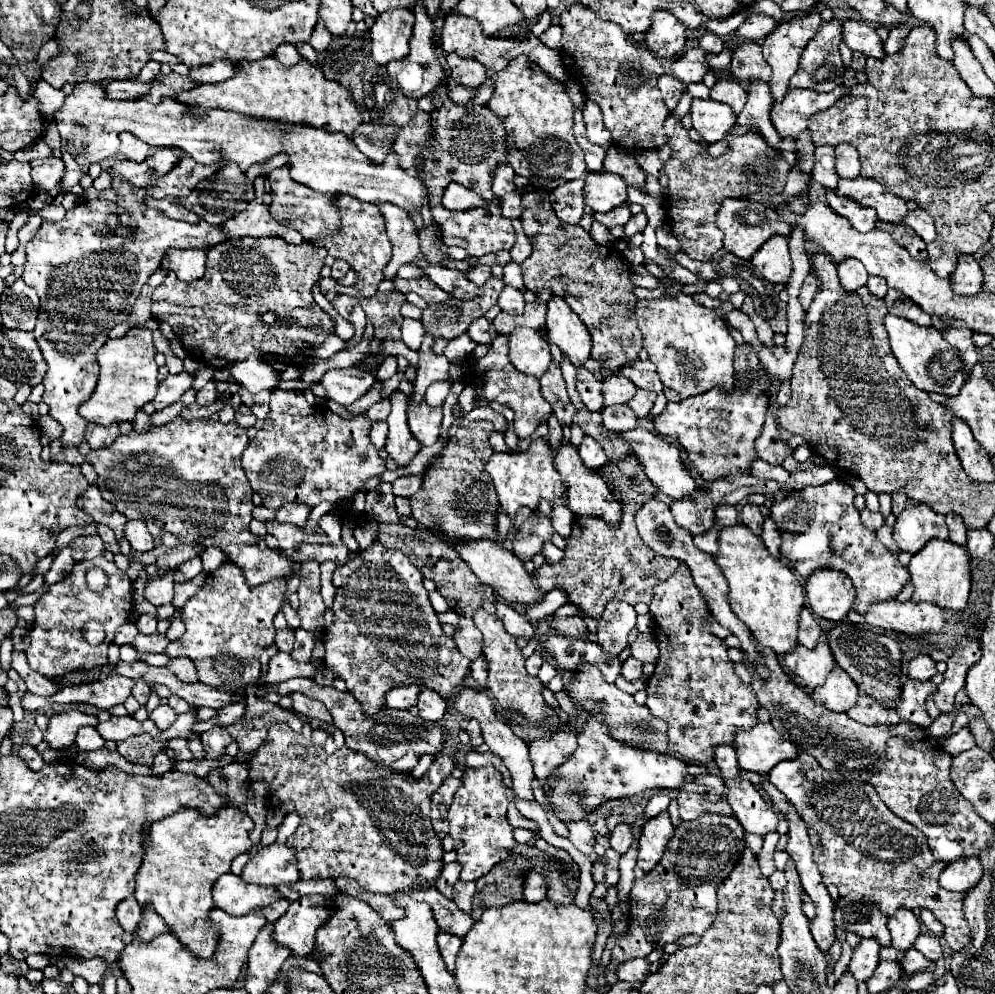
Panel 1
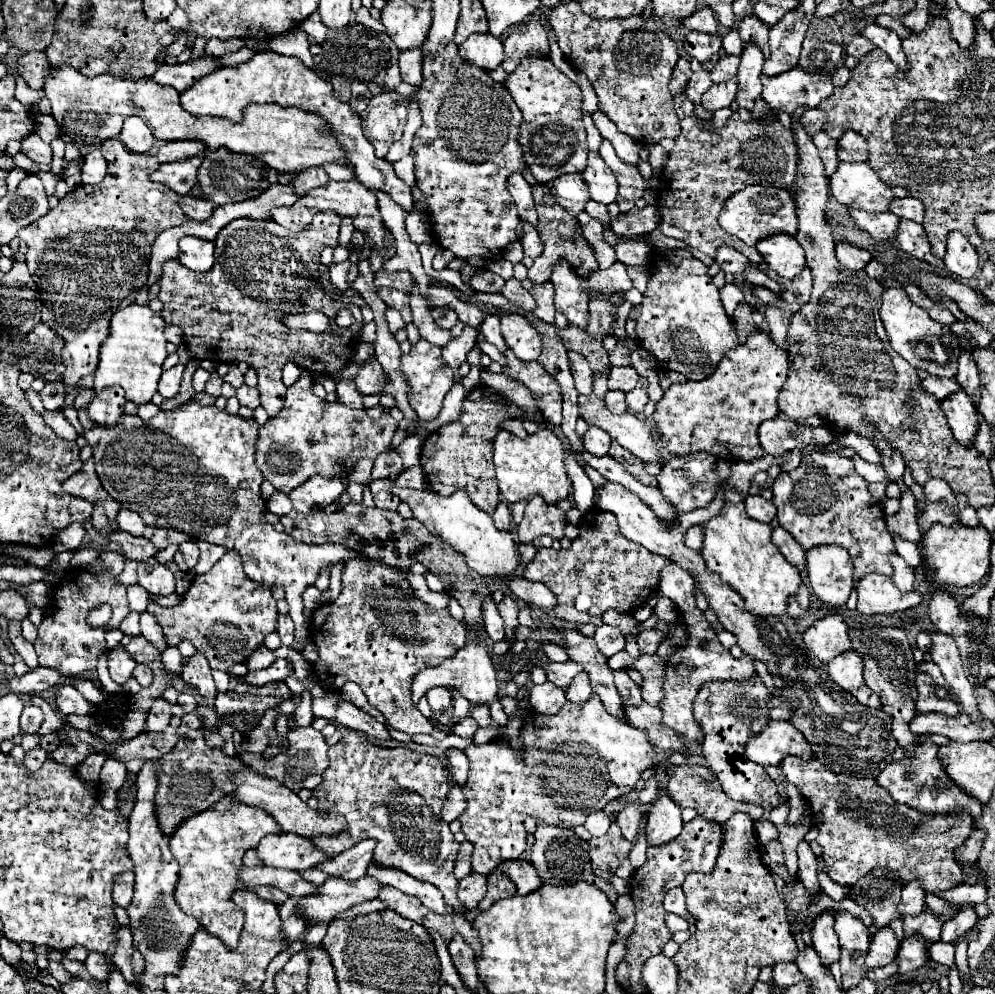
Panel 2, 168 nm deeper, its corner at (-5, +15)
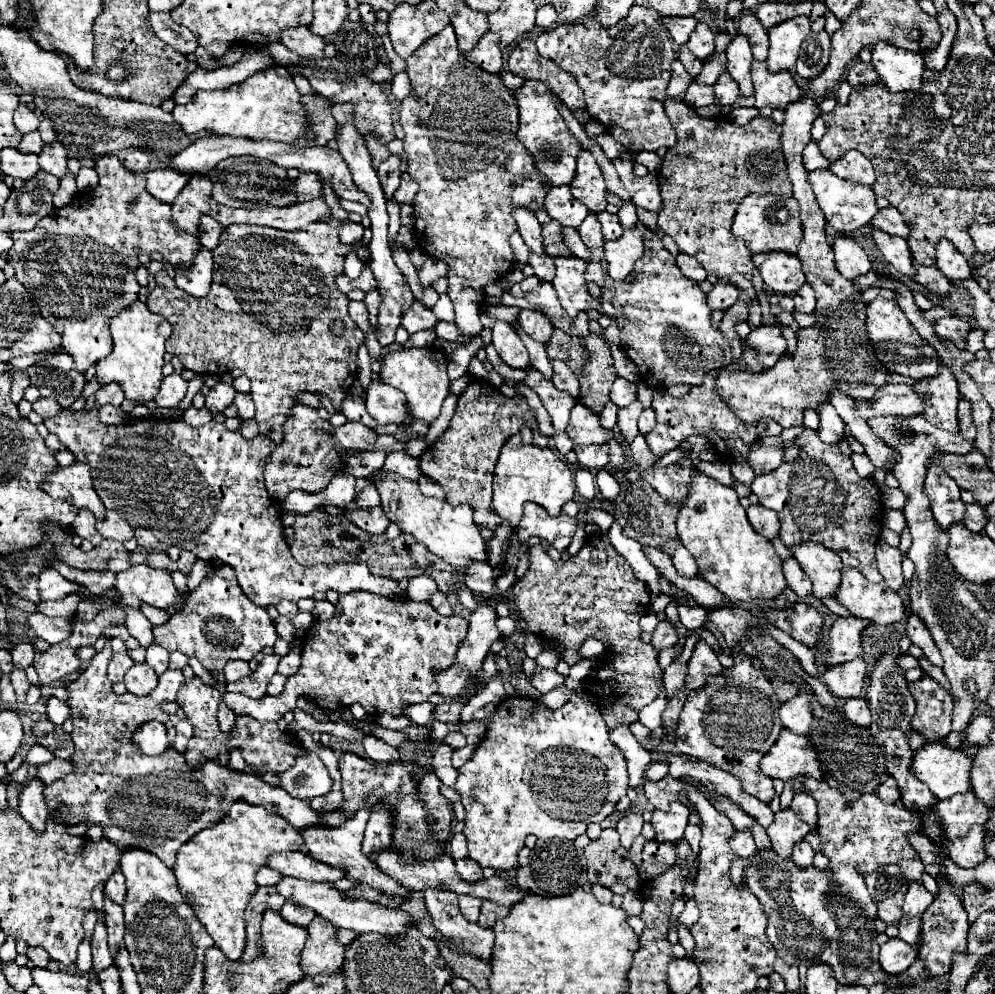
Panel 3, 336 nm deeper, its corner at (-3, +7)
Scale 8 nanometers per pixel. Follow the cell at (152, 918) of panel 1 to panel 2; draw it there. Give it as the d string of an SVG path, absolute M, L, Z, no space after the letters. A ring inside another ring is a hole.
M147 760L141 768L141 772L137 774L137 800L135 806L131 810L129 816L129 856L135 864L135 896L133 902L127 910L129 914L129 928L133 932L133 942L135 948L143 954L145 958L145 974L147 976L165 976L165 974L173 974L177 972L177 960L181 960L181 952L187 948L193 932L199 930L197 920L193 920L191 916L187 916L185 912L181 912L181 908L177 908L175 900L173 900L173 888L177 882L177 860L171 854L169 848L169 840L165 838L165 834L159 828L159 820L155 814L155 794L157 794L157 760Z

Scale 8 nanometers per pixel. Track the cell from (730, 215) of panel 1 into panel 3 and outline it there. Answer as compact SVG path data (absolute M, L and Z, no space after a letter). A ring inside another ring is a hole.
M751 194L739 204L739 210L733 220L733 236L743 238L747 248L753 254L755 252L773 252L773 250L797 254L797 246L803 240L803 224L799 218L799 204L795 204L793 198L783 200L773 194Z

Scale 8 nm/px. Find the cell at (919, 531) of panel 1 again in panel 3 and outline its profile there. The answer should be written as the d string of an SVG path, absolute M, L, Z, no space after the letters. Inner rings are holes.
M933 464L927 470L925 478L925 494L931 500L931 510L935 516L935 522L947 530L953 524L961 522L965 516L965 504L959 498L959 486L955 484L953 478L947 476L947 472L939 466Z

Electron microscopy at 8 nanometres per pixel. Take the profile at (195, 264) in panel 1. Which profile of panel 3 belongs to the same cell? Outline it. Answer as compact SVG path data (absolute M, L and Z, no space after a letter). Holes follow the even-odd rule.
M203 248L197 252L193 266L187 268L179 268L177 276L175 276L175 284L179 288L183 288L185 292L189 292L191 296L203 298L207 296L209 288L211 288L211 276L213 276L213 254L211 250Z

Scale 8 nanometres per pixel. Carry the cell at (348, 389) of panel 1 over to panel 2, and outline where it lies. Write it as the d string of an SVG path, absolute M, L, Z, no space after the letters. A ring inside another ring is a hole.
M377 360L367 362L359 368L357 376L355 376L355 386L361 394L375 394L375 392L383 392L385 388L385 372L381 368L381 364L377 364Z

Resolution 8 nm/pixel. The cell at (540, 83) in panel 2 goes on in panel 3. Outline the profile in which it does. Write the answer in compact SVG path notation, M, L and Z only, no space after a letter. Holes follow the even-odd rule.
M527 80L523 88L517 90L517 104L519 104L519 130L517 140L531 152L535 158L535 166L543 176L551 180L553 186L571 184L575 176L575 158L581 150L577 138L565 126L557 102L559 98L553 92L547 92L547 84L539 84L539 80Z

